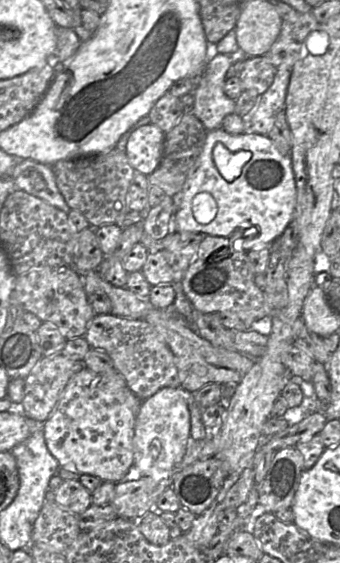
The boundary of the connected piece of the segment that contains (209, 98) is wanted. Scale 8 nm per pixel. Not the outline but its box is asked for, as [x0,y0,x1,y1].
[192,44,235,131]

